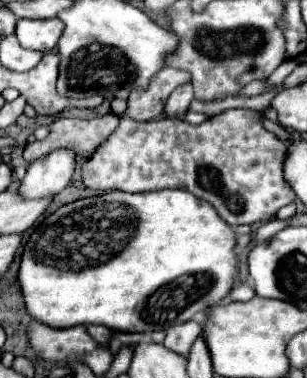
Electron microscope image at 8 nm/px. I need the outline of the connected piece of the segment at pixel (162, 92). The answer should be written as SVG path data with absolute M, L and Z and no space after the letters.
M165 68L157 72L157 76L149 82L147 88L131 90L129 106L123 116L139 118L139 122L149 122L149 120L159 118L163 114L169 94L185 82L189 82L189 74L183 70Z

